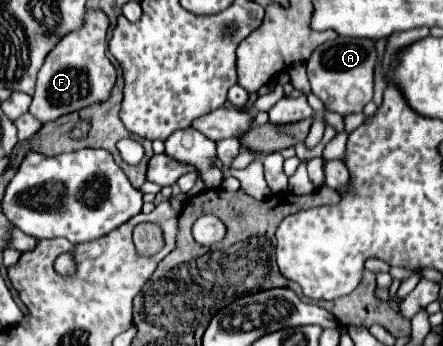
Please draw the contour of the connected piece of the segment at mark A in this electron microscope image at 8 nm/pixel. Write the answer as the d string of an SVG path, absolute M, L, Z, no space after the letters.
M337 38L333 42L325 42L311 54L311 58L307 62L311 92L325 104L325 108L329 112L337 112L341 116L363 112L365 104L373 100L375 66L377 66L377 40L371 40L371 38Z

